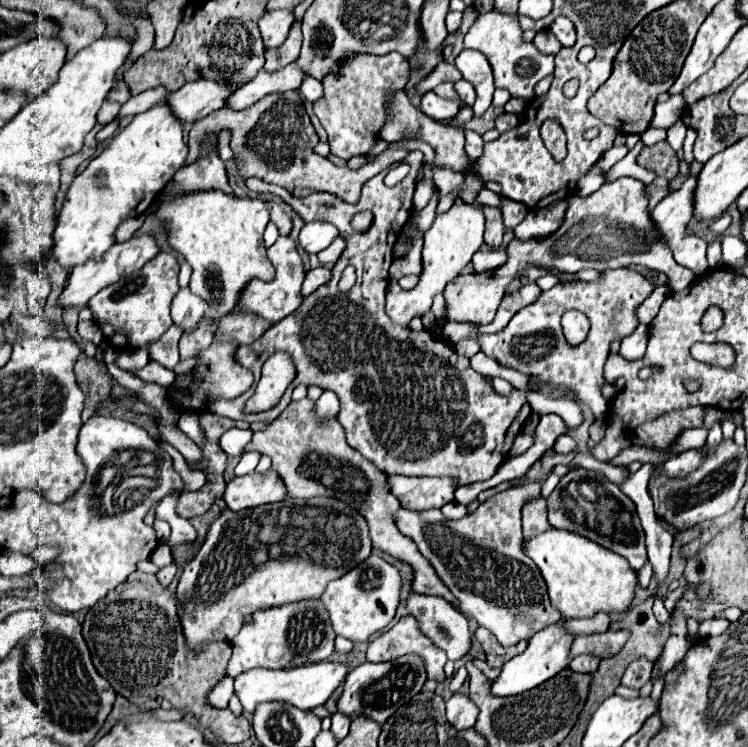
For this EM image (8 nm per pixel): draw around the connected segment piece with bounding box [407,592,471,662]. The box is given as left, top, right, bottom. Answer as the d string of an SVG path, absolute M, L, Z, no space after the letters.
M411 592L407 608L419 620L425 636L431 638L437 648L445 650L449 660L455 662L471 650L471 632L467 618L447 600Z

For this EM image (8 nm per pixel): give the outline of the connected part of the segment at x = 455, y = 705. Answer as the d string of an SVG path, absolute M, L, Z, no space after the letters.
M457 692L447 700L447 720L457 730L473 728L477 720L477 712L479 712L477 706L465 694Z

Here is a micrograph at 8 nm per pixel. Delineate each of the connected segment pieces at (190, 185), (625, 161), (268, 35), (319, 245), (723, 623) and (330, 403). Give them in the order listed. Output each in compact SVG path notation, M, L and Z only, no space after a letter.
M211 152L199 162L181 168L173 176L167 190L171 194L191 194L191 192L209 192L209 190L221 190L225 194L233 194L231 186L227 184L225 164L217 152Z
M640 140L635 147L630 150L619 162L605 173L605 183L612 182L617 178L629 176L641 180L645 185L649 185L655 178L654 172L639 166L636 162L639 152L643 149L643 142Z
M289 10L265 12L263 18L259 20L259 30L261 30L261 36L263 36L265 48L277 48L279 44L283 44L293 20L295 20L293 12L289 12Z
M313 220L303 226L303 230L299 234L299 244L301 244L301 248L305 248L305 252L319 254L337 236L339 236L339 230L333 224L325 222L325 220Z
M724 617L705 620L703 623L700 623L699 625L697 638L698 639L707 638L710 635L712 637L719 636L723 632L725 632L725 630L727 630L727 628L729 628L730 625L731 622L729 622Z
M325 390L325 392L321 394L321 398L317 400L317 416L319 416L319 418L329 418L329 416L335 418L337 412L339 412L337 394Z

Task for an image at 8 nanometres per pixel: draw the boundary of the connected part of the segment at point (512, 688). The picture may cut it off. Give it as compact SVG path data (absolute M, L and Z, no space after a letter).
M561 618L557 624L551 624L547 628L543 628L541 632L537 632L531 640L525 652L513 656L503 668L501 668L501 676L491 684L491 690L495 696L513 696L513 694L521 694L527 692L543 682L547 682L549 678L557 676L561 670L565 670L569 666L569 650L571 644L575 640L575 634L567 632L563 628L565 618Z

